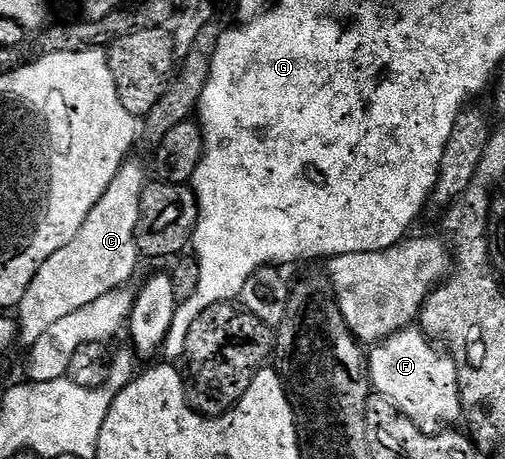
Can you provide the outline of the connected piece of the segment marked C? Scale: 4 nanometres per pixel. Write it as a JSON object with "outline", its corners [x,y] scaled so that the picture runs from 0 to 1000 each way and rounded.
{"outline":[[[265,344],[251,346],[230,388],[222,388],[214,414],[206,414],[198,440],[182,449],[166,492],[150,501],[150,519],[143,519],[135,536],[111,545],[111,553],[79,580],[32,673],[46,752],[67,749],[71,736],[79,736],[95,710],[119,702],[119,693],[135,693],[135,684],[182,667],[190,649],[206,649],[206,641],[255,621],[277,569],[269,501],[277,484],[277,431],[291,399],[287,362],[271,357]]]}

